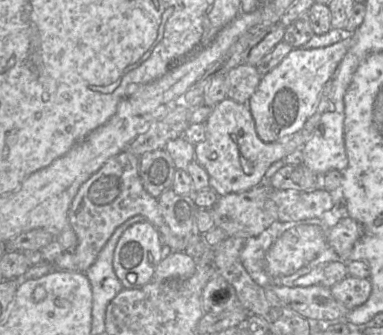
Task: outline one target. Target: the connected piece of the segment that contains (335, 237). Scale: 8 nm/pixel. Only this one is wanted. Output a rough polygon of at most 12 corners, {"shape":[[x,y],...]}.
{"shape":[[350,217],[333,220],[328,246],[347,262],[362,226]]}

